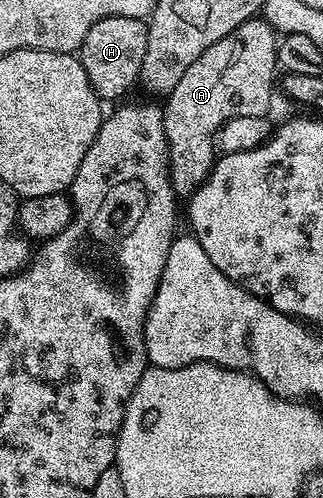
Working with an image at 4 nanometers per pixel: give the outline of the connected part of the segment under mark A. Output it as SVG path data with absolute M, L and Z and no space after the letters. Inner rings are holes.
M253 19L242 23L230 35L218 39L214 47L206 47L198 60L186 72L182 79L174 87L174 91L166 94L163 102L164 126L166 127L166 139L168 140L168 174L172 180L172 189L177 198L187 199L192 192L208 177L213 165L218 160L216 147L216 132L224 126L225 121L234 119L238 115L265 116L272 105L272 85L278 81L278 66L276 64L276 47L278 34L267 21Z

